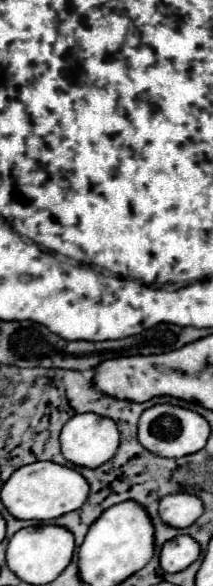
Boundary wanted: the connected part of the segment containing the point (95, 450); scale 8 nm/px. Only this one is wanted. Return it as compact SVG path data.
M95 413L71 417L61 431L61 453L79 467L97 469L107 463L119 447L117 425Z

